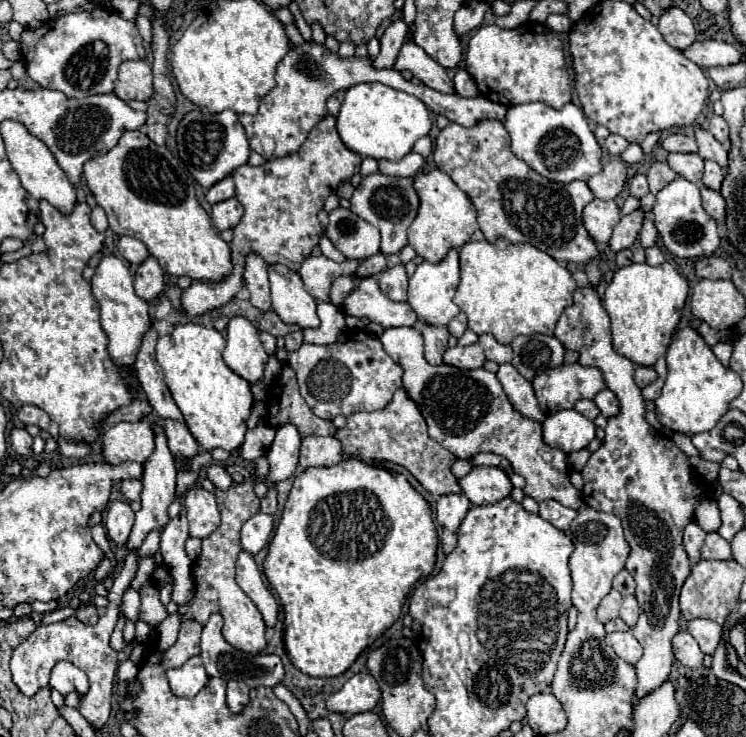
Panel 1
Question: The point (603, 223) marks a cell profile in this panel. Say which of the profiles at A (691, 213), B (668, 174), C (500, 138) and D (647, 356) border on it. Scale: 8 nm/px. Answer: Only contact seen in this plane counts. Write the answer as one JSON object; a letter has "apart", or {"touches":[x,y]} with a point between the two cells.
{"A":"apart","B":"apart","C":{"touches":[583,222]},"D":"apart"}

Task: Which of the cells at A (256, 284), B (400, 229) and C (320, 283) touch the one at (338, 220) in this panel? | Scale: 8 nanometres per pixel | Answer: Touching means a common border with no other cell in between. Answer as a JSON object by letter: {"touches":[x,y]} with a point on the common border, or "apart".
{"A":"apart","B":{"touches":[369,223]},"C":{"touches":[352,258]}}

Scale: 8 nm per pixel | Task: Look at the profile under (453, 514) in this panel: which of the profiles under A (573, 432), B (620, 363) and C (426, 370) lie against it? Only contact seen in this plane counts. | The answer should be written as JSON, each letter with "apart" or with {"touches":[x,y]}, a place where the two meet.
{"A":"apart","B":"apart","C":"apart"}

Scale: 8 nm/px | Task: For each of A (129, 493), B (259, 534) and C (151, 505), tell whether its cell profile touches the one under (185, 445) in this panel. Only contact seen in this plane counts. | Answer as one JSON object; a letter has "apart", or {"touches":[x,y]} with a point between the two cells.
{"A":"apart","B":"apart","C":{"touches":[166,441]}}

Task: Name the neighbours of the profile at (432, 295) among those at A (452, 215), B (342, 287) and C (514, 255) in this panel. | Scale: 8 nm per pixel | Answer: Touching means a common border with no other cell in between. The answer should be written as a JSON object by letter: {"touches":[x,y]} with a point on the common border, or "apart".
{"A":{"touches":[443,258]},"B":"apart","C":{"touches":[459,283]}}

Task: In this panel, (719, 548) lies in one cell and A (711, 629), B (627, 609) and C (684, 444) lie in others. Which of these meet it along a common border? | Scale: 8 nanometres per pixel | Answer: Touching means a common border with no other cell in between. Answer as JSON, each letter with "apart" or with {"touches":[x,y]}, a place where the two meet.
{"A":"apart","B":"apart","C":"apart"}

